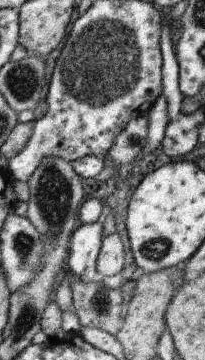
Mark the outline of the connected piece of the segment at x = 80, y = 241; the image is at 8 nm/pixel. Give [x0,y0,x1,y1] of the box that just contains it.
[65,221,103,282]

